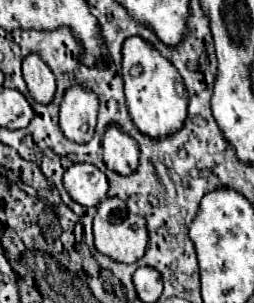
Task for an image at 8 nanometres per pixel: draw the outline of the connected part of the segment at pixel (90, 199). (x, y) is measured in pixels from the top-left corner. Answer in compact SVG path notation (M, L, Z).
M74 163L64 173L64 187L74 201L84 207L98 205L108 191L106 175L90 163Z

